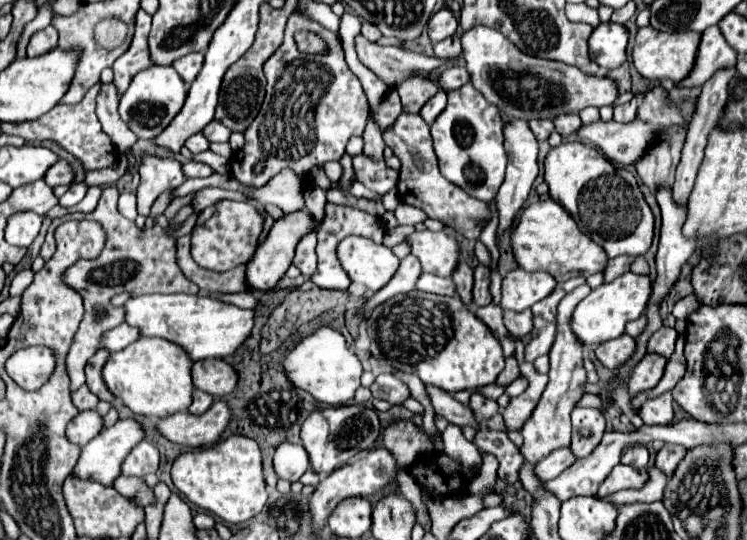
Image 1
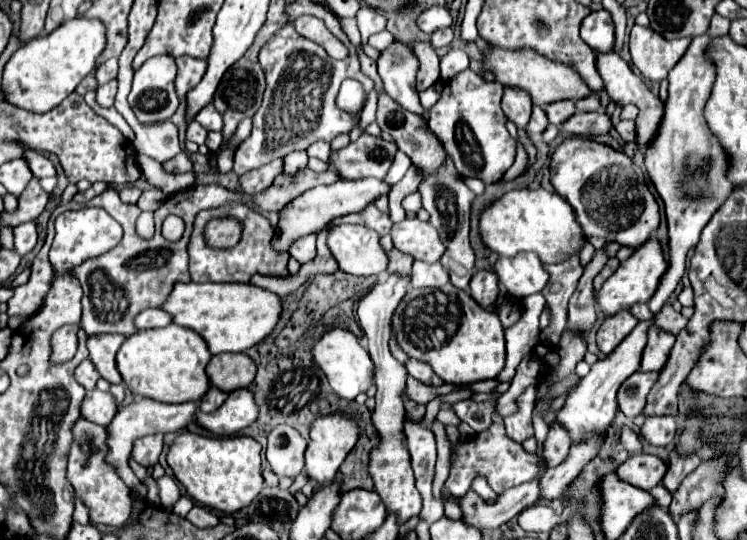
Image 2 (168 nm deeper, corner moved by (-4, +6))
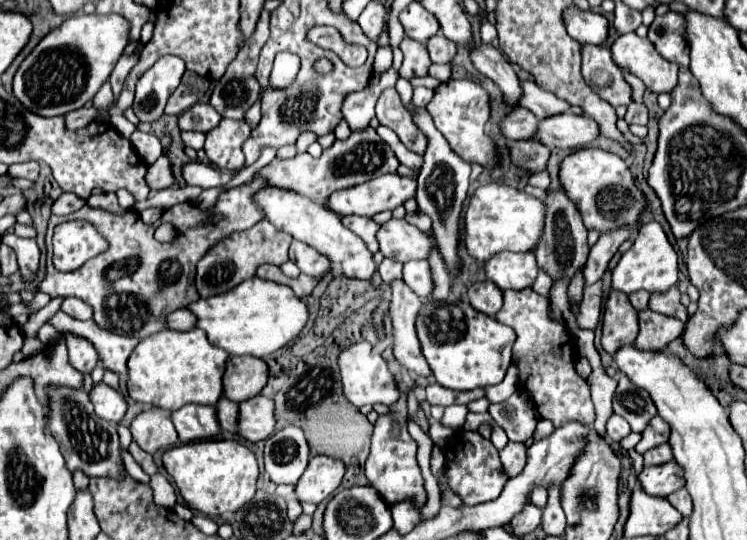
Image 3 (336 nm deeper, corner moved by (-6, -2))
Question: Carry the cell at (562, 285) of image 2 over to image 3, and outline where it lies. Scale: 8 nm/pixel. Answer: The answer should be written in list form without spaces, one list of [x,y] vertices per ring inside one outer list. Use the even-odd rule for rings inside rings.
[[[564,190],[558,192],[548,192],[546,196],[546,228],[544,228],[544,236],[540,238],[540,244],[536,248],[536,260],[540,270],[544,270],[552,282],[556,280],[572,280],[576,276],[578,270],[584,268],[590,248],[586,244],[586,228],[582,224],[580,214],[576,212],[576,206],[566,198]]]

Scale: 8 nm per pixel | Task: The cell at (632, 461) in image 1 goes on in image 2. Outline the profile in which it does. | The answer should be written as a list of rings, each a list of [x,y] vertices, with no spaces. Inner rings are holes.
[[[628,426],[622,428],[620,440],[622,440],[622,444],[624,444],[624,448],[626,448],[628,452],[640,452],[640,450],[642,450],[642,444],[640,444],[640,438],[638,438],[638,432],[634,432],[634,430],[628,428]]]

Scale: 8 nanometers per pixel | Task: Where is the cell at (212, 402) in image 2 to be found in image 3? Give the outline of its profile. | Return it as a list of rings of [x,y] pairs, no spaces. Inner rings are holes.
[[[220,398],[220,402],[216,404],[216,416],[220,422],[220,428],[234,434],[236,432],[236,418],[238,418],[238,404],[228,400],[228,398]]]

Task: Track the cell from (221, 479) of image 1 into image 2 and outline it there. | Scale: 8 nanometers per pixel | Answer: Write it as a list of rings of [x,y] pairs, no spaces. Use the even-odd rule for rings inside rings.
[[[184,432],[178,434],[174,444],[170,446],[166,462],[194,502],[212,510],[232,514],[246,508],[262,490],[264,480],[260,474],[260,450],[262,446],[248,436],[214,438]]]

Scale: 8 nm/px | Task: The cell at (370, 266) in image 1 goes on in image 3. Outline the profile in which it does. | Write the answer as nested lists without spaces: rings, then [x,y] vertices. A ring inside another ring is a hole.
[[[268,188],[256,194],[256,202],[266,212],[266,220],[270,220],[276,228],[288,232],[292,238],[320,250],[320,254],[324,254],[332,264],[336,266],[340,264],[342,272],[348,278],[370,280],[374,272],[378,270],[378,264],[374,262],[372,252],[364,246],[364,242],[360,242],[356,234],[348,232],[334,212],[324,210],[324,206],[318,206],[310,198],[282,190],[282,188]]]

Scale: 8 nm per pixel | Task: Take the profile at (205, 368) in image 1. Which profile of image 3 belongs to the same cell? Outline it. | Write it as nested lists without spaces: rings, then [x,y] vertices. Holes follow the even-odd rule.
[[[232,356],[224,372],[224,396],[232,402],[242,402],[260,394],[268,380],[268,366],[260,358]]]

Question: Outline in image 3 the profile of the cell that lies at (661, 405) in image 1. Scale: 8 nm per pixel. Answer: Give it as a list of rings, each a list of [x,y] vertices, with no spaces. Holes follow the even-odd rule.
[[[664,442],[664,446],[656,446],[652,450],[648,450],[644,454],[644,464],[666,464],[668,460],[672,460],[672,446],[668,446],[668,442]]]

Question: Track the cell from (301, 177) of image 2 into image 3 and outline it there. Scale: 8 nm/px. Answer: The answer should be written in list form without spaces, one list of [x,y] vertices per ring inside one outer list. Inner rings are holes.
[[[254,178],[252,182],[246,182],[238,188],[230,188],[218,196],[214,210],[200,210],[192,202],[176,204],[164,210],[158,220],[158,226],[164,222],[172,222],[182,232],[182,236],[172,244],[158,242],[154,238],[156,224],[152,226],[144,224],[140,214],[132,210],[124,214],[112,214],[102,208],[83,206],[78,212],[67,216],[52,216],[48,222],[50,232],[52,226],[62,222],[88,220],[98,228],[98,232],[104,238],[108,238],[110,248],[104,254],[88,260],[82,268],[74,272],[58,272],[54,270],[54,266],[48,266],[46,278],[36,286],[36,292],[44,292],[50,298],[76,296],[92,306],[94,322],[102,330],[144,340],[150,334],[156,334],[158,330],[166,328],[164,304],[166,304],[166,314],[170,314],[172,310],[184,308],[198,298],[194,286],[194,274],[196,274],[196,262],[206,254],[206,250],[224,236],[252,228],[256,222],[264,218],[264,214],[260,214],[260,206],[252,202],[252,194],[256,194],[256,190],[264,190],[264,186],[270,186],[270,182],[266,184],[264,180]],[[212,212],[222,214],[222,218],[218,222],[204,222],[204,218],[212,218]]]

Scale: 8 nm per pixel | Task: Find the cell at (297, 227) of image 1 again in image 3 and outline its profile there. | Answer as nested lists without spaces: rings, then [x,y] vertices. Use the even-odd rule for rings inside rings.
[[[384,174],[360,186],[338,190],[328,196],[326,208],[338,216],[374,216],[382,210],[394,210],[402,206],[416,192],[414,178],[402,178],[398,174]]]

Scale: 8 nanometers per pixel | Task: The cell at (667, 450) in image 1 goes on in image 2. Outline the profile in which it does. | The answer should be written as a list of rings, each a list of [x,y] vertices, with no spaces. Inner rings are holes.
[[[670,452],[668,462],[670,462],[670,470],[666,472],[666,478],[662,480],[662,486],[664,486],[670,494],[674,494],[674,492],[678,490],[680,482],[682,482],[694,468],[698,468],[700,460],[698,460],[698,458],[678,458],[678,454]]]

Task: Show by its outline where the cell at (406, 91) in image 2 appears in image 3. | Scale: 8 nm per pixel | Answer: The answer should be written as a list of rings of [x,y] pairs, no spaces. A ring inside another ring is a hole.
[[[412,102],[406,106],[406,110],[410,112],[412,120],[416,122],[416,126],[424,132],[424,136],[428,138],[428,148],[424,152],[424,164],[422,170],[418,174],[418,190],[416,190],[416,202],[418,208],[428,214],[432,218],[432,236],[434,236],[434,244],[436,250],[440,252],[446,270],[450,272],[450,276],[458,276],[462,270],[462,260],[458,256],[458,246],[460,246],[460,212],[464,206],[464,200],[468,196],[468,176],[470,176],[470,164],[466,164],[464,160],[456,158],[456,154],[452,152],[452,148],[448,146],[446,138],[436,130],[432,116],[428,114],[426,108],[418,108]]]

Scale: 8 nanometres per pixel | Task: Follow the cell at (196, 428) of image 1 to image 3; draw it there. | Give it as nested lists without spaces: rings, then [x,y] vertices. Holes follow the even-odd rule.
[[[254,396],[240,402],[240,418],[236,434],[250,440],[266,440],[274,432],[274,402],[264,396]]]

